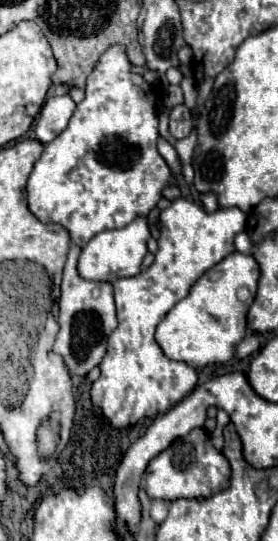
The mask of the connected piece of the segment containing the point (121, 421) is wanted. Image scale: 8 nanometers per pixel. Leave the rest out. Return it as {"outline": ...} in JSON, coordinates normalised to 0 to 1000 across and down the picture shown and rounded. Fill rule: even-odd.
{"outline":[[[622,368],[572,401],[579,434],[550,490],[486,512],[406,523],[428,601],[392,623],[385,652],[356,675],[363,693],[327,715],[327,745],[414,793],[457,793],[507,774],[558,774],[701,719],[709,682],[658,667],[615,667],[558,630],[558,608],[745,497],[845,464],[838,442],[881,423],[881,412],[888,397],[853,383],[781,386],[752,397],[673,368]]]}

